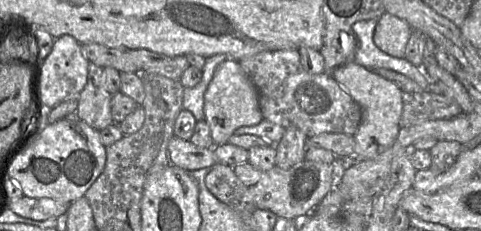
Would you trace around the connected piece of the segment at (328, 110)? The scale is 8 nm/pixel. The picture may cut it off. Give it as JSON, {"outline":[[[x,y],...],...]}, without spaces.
{"outline":[[[296,49],[263,51],[238,60],[240,66],[254,83],[258,91],[259,107],[263,120],[280,125],[283,128],[297,127],[307,138],[322,133],[338,133],[354,136],[362,118],[361,107],[327,73],[309,74],[301,65]]]}

